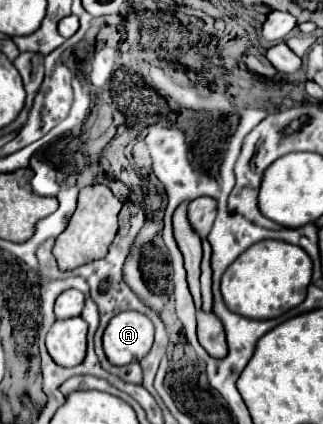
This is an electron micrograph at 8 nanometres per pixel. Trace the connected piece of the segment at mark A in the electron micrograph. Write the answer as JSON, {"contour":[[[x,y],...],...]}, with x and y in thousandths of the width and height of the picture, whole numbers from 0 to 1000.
{"contour":[[[424,733],[356,743],[319,790],[319,823],[350,861],[437,851],[474,818],[474,762]]]}

